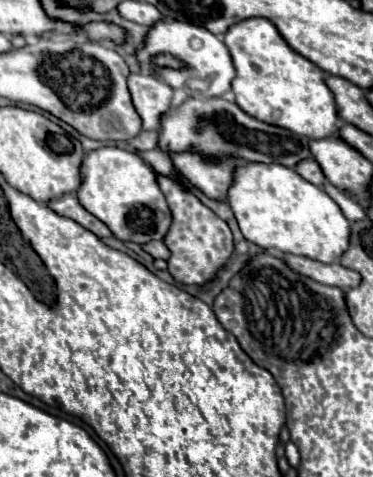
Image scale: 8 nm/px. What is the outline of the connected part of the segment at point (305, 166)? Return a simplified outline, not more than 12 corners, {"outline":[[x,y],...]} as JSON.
{"outline":[[314,159],[300,161],[296,171],[310,183],[326,183],[320,165]]}

